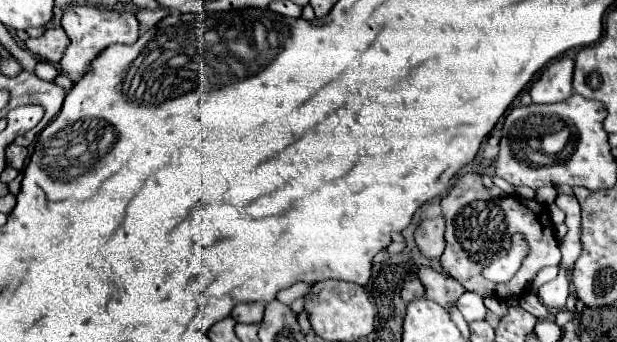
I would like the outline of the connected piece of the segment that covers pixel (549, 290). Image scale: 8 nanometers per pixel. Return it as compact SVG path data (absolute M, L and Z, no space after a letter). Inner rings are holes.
M562 270L554 280L546 282L542 288L538 288L538 298L542 300L542 304L546 304L548 308L554 308L554 310L562 310L566 306L568 294L570 294L570 284L568 284L566 272L562 272ZM540 290L542 290L542 296L554 296L554 298L540 298Z

